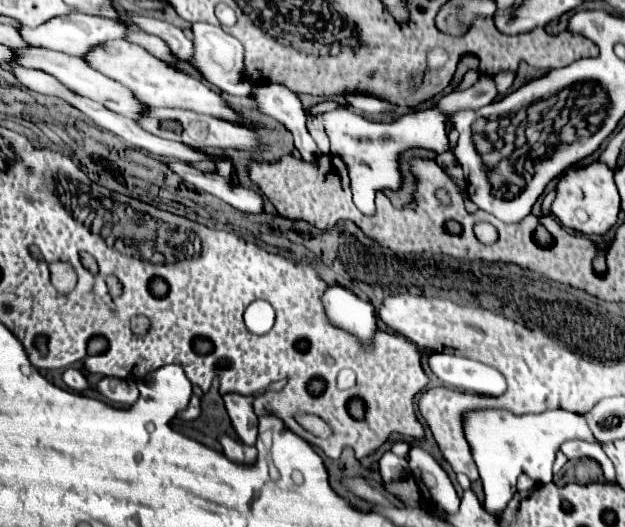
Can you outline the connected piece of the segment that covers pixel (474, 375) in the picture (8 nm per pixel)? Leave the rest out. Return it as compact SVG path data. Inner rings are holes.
M432 353L428 357L430 371L450 387L460 391L492 395L498 397L506 391L506 381L494 367L474 361L470 357L460 357L454 353Z

